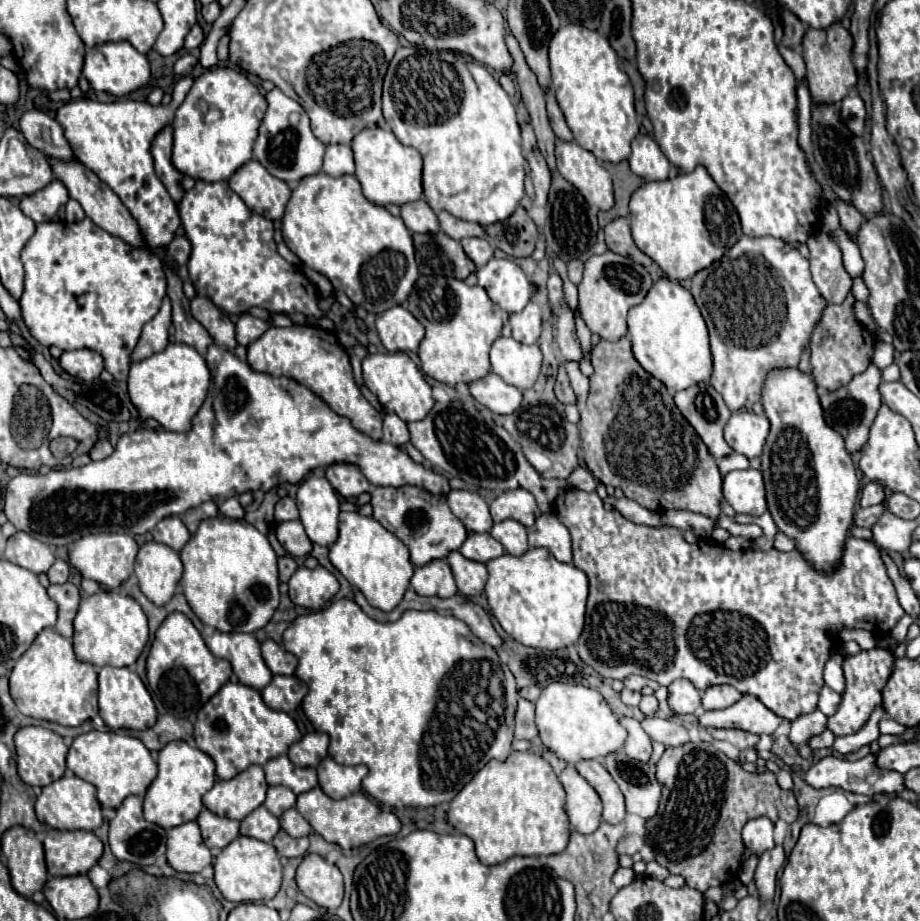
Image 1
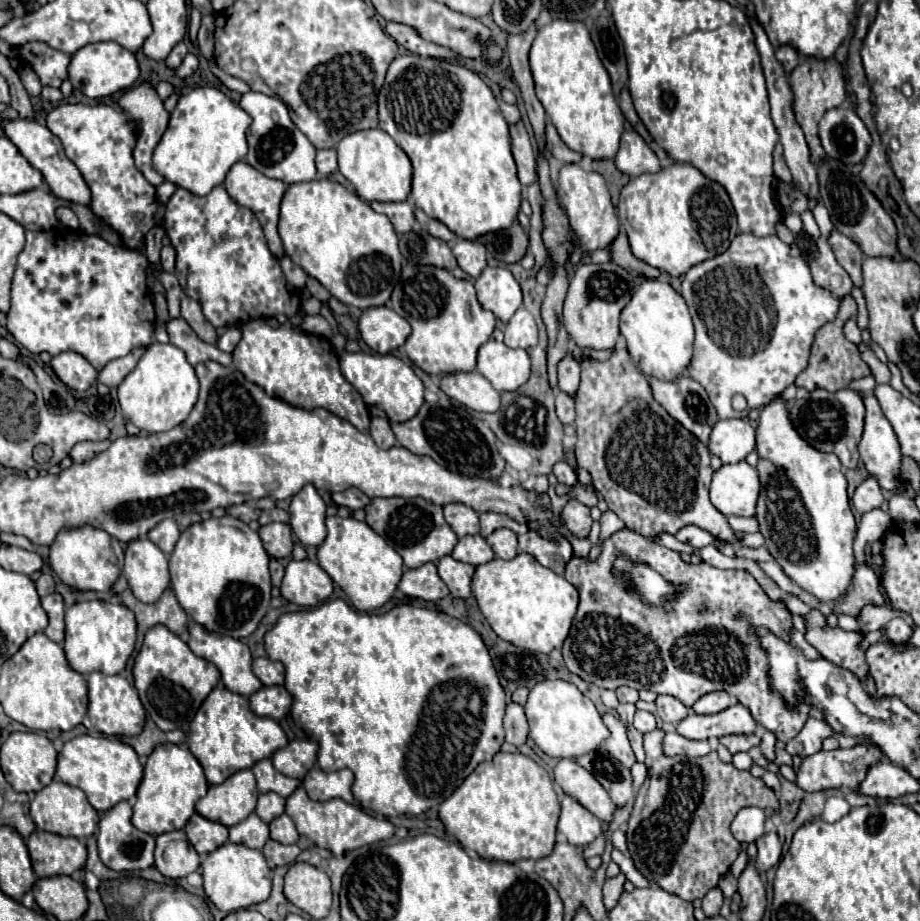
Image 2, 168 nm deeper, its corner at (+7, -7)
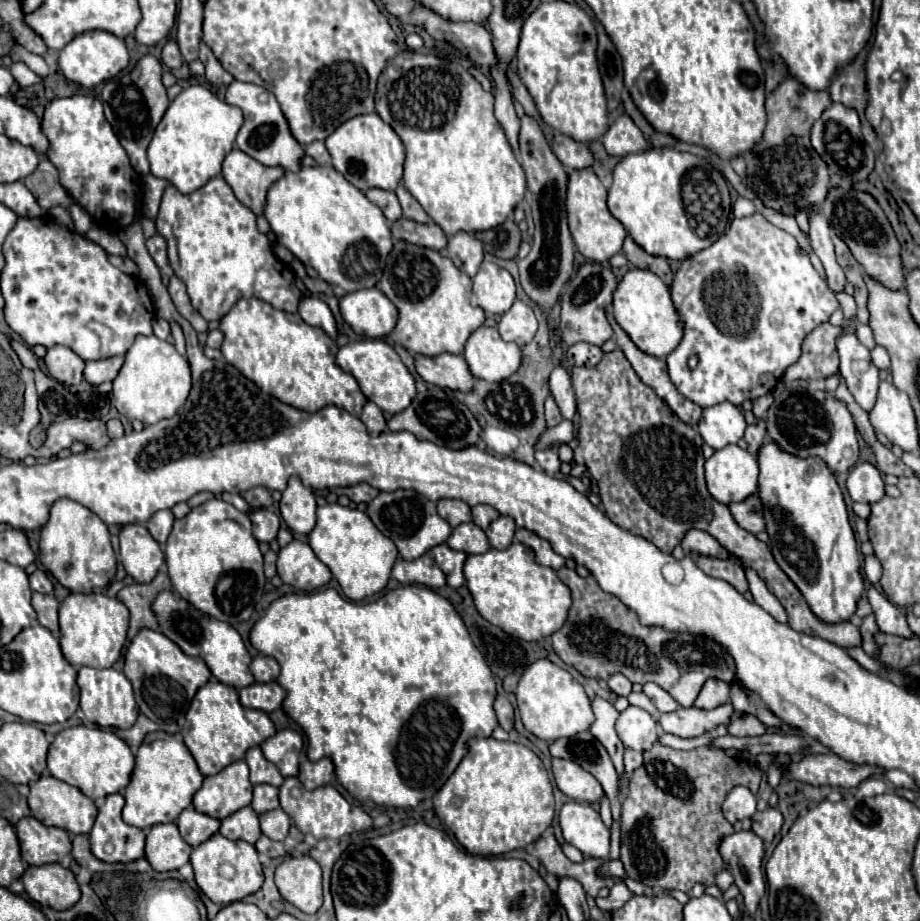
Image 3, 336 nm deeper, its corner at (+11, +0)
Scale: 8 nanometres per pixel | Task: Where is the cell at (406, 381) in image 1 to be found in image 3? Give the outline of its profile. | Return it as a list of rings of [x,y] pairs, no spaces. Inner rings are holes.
[[[382,339],[356,341],[356,343],[348,343],[348,345],[340,347],[340,351],[336,355],[336,363],[340,365],[342,371],[354,375],[354,379],[358,381],[366,399],[374,401],[386,413],[394,415],[394,413],[404,411],[412,403],[412,399],[416,397],[414,377],[410,375],[410,371],[402,363],[400,355]]]

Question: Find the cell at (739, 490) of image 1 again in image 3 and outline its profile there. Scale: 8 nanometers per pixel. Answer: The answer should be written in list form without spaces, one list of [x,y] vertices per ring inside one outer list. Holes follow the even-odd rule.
[[[726,445],[706,459],[706,485],[710,495],[718,503],[744,501],[758,489],[758,461],[756,455],[740,449],[738,445]]]

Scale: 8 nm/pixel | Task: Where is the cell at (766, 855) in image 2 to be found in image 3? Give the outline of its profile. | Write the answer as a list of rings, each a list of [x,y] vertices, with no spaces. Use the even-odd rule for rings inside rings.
[[[766,809],[766,811],[756,811],[752,815],[752,831],[762,839],[762,841],[772,841],[776,833],[780,833],[782,827],[782,815],[778,809]]]

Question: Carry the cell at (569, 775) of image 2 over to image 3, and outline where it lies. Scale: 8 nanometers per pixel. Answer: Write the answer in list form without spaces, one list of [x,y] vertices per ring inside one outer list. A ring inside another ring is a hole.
[[[552,759],[552,773],[558,789],[580,803],[600,803],[604,791],[600,783],[574,761]]]

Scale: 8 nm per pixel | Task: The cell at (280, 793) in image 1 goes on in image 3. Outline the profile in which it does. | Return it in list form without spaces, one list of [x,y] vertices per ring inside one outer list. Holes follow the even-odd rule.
[[[256,785],[254,787],[254,799],[252,809],[256,813],[266,813],[278,807],[278,787],[272,785]]]

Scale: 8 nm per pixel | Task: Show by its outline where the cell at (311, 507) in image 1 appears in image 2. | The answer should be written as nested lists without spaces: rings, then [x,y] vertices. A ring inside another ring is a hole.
[[[306,484],[290,502],[290,528],[304,546],[320,546],[326,538],[326,504],[312,484]]]

